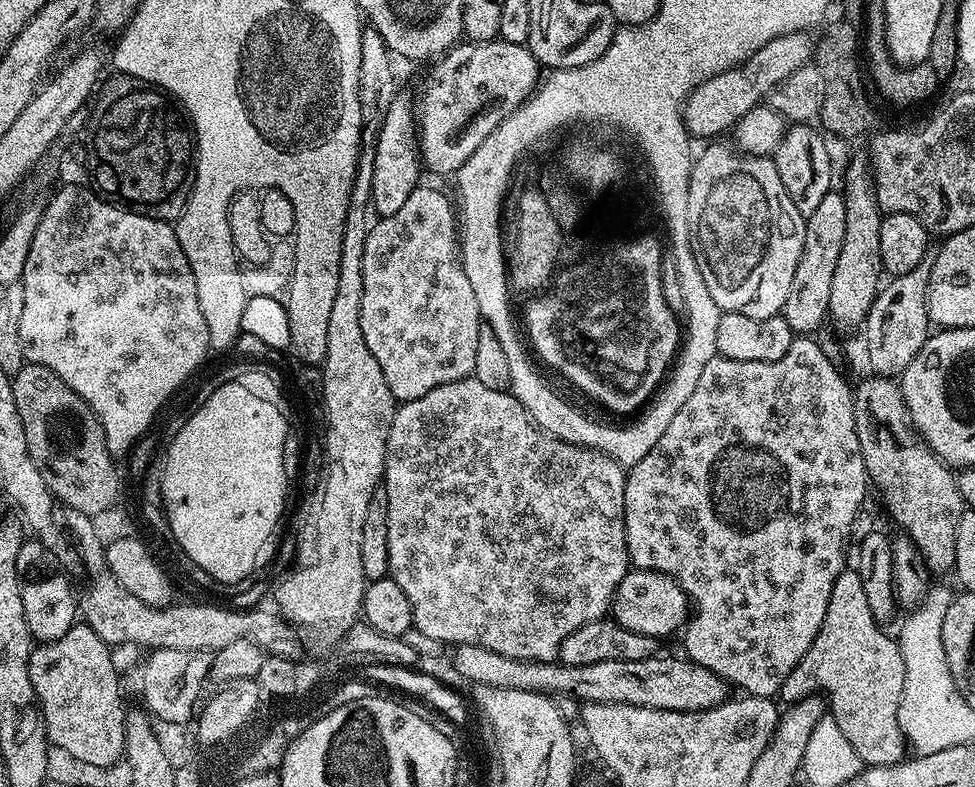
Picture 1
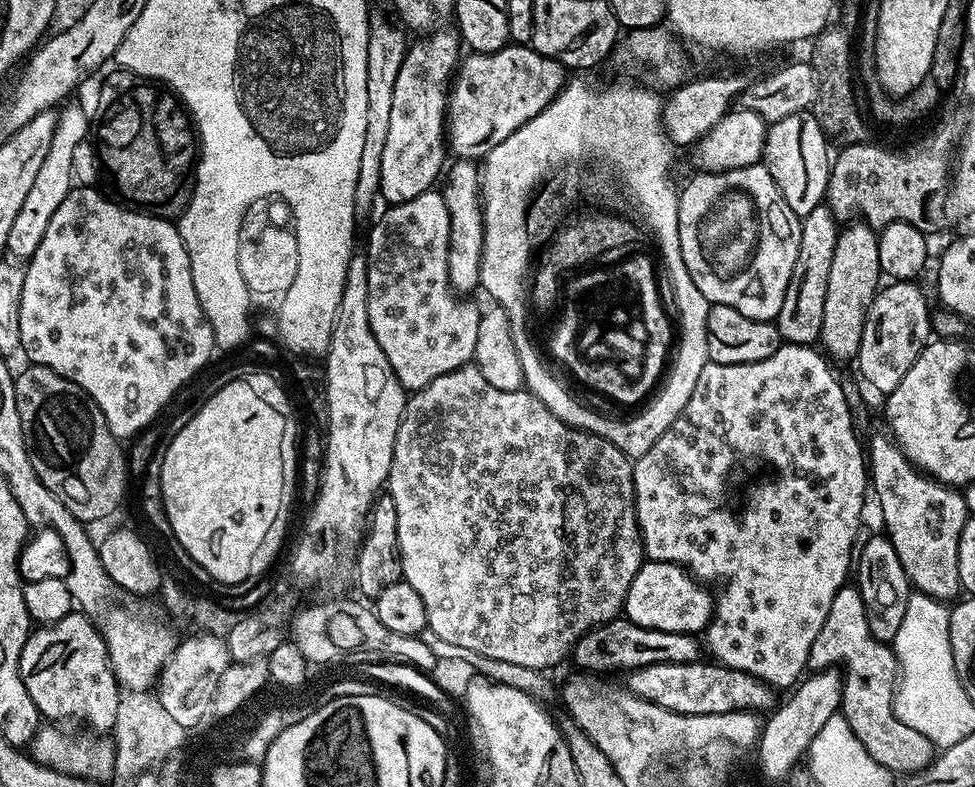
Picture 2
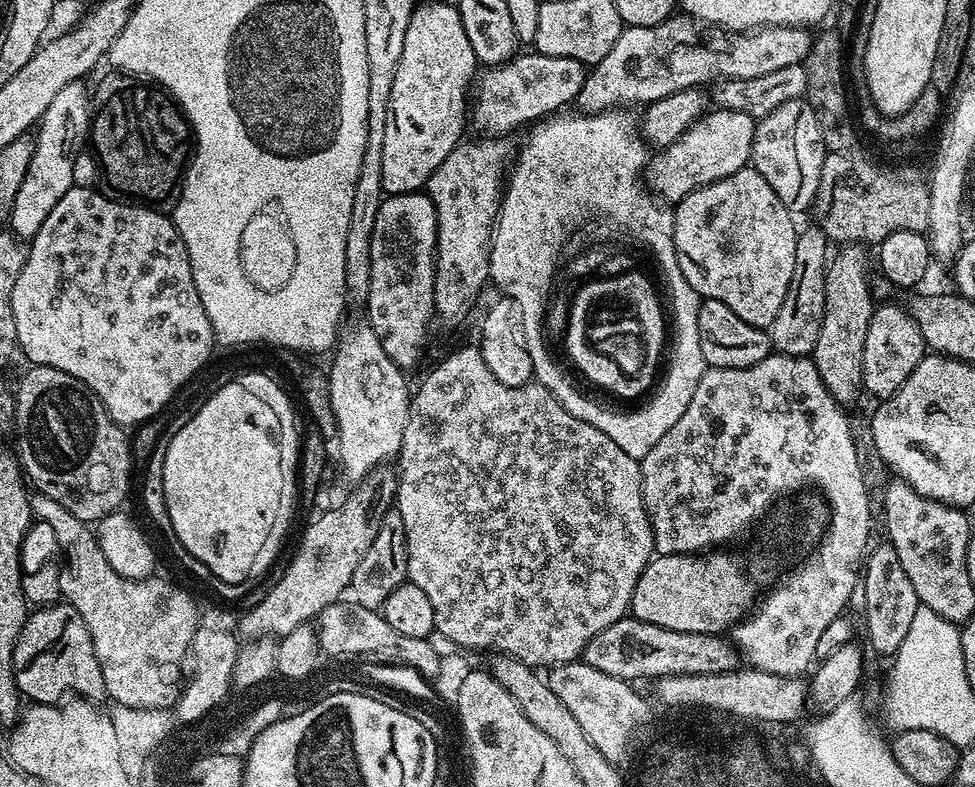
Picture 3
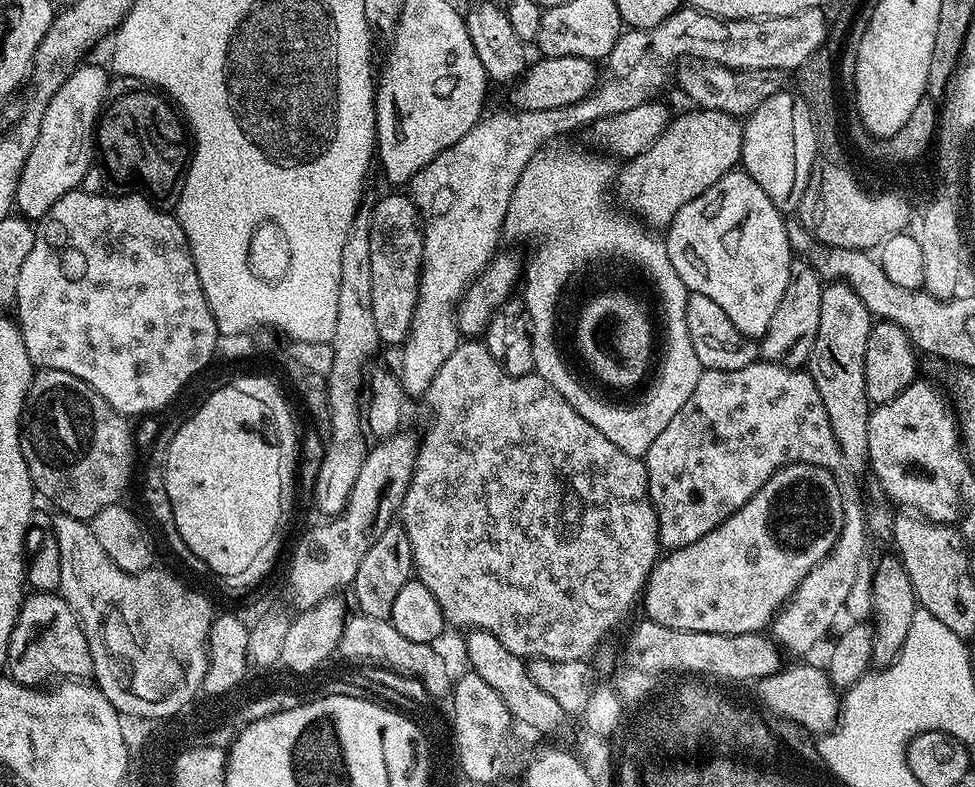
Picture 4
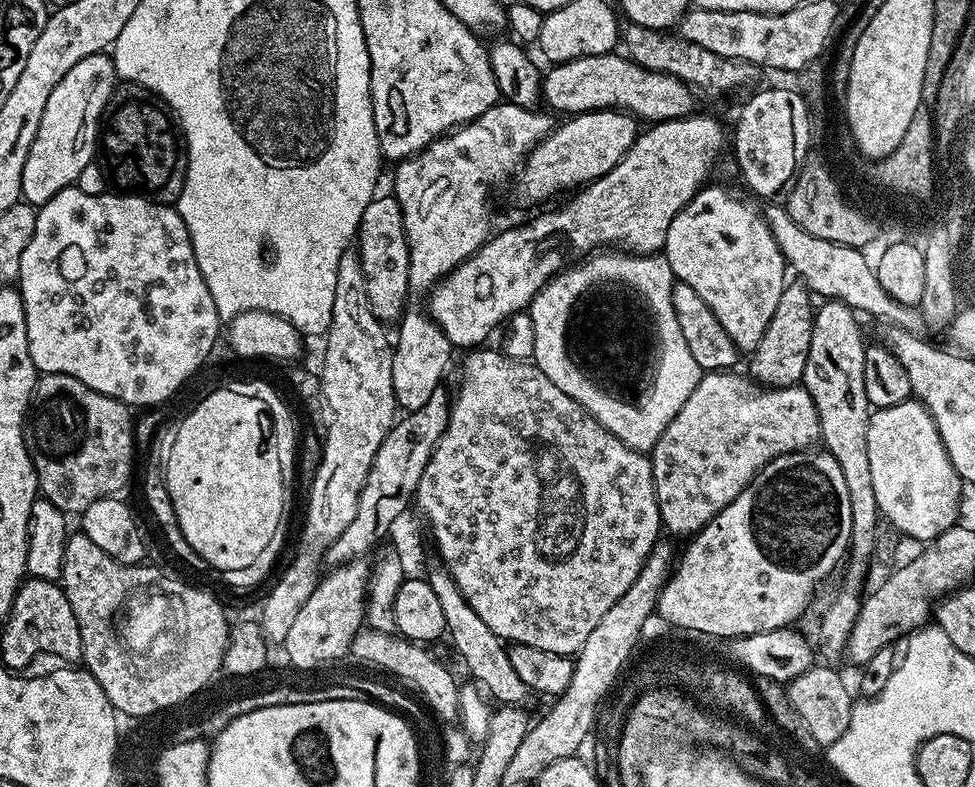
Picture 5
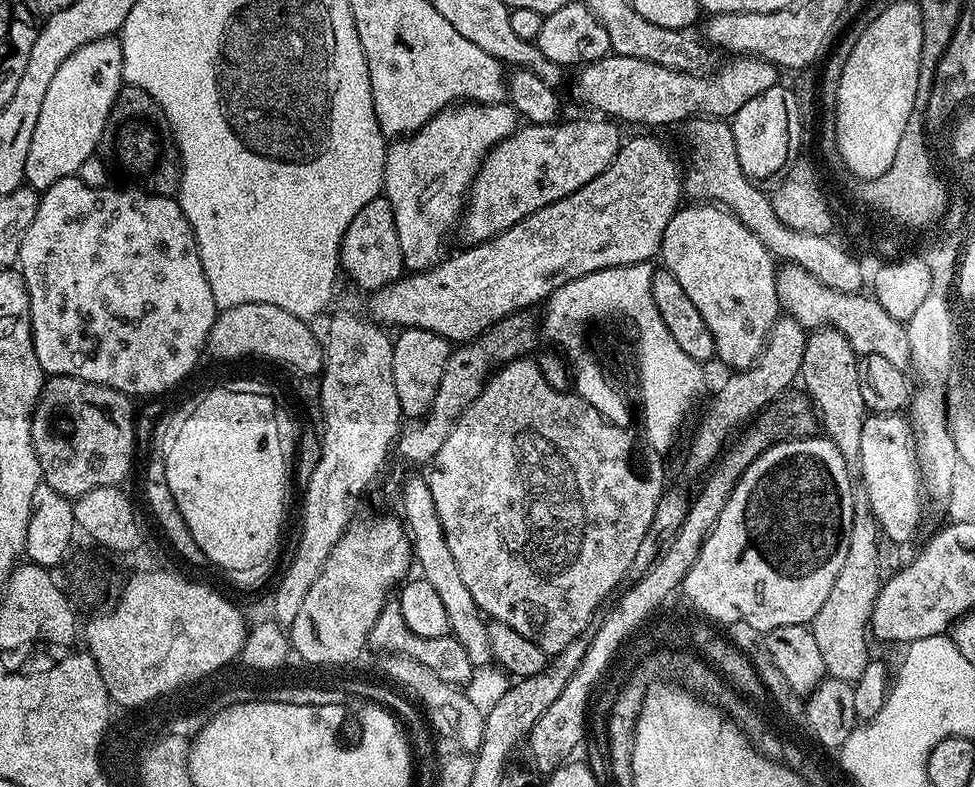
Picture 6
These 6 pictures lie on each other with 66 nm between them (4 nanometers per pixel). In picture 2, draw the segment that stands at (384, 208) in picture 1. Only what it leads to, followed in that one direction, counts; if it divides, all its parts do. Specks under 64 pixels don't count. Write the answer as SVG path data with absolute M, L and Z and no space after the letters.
M437 30L425 35L417 44L413 43L404 55L402 70L398 70L398 82L394 82L394 106L390 106L390 130L386 134L386 147L382 150L382 174L380 194L389 205L410 202L418 194L429 191L436 179L445 171L446 117L448 115L448 94L462 59L462 41L459 31Z

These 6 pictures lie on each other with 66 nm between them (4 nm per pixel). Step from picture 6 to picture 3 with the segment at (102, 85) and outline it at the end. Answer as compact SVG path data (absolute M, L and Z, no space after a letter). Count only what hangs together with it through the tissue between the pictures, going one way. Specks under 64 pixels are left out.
M80 82L62 86L62 90L58 90L58 95L54 97L54 102L46 106L46 114L38 125L40 134L37 133L35 137L34 158L7 219L12 235L19 236L25 242L31 241L38 230L42 230L42 222L46 222L50 210L54 210L54 206L62 202L62 194L66 194L74 186L75 180L72 179L76 176L76 159L89 143L94 115L94 103L92 104L84 86Z

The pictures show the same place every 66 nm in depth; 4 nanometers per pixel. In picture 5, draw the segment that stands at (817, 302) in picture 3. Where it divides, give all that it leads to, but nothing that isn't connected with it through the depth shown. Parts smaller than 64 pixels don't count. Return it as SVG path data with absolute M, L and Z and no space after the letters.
M803 282L795 283L785 283L782 298L778 298L778 307L774 309L774 318L770 318L770 326L766 326L766 334L762 334L758 346L750 352L752 361L747 371L751 379L761 386L790 388L799 385L804 379L806 357L810 355L814 296Z

